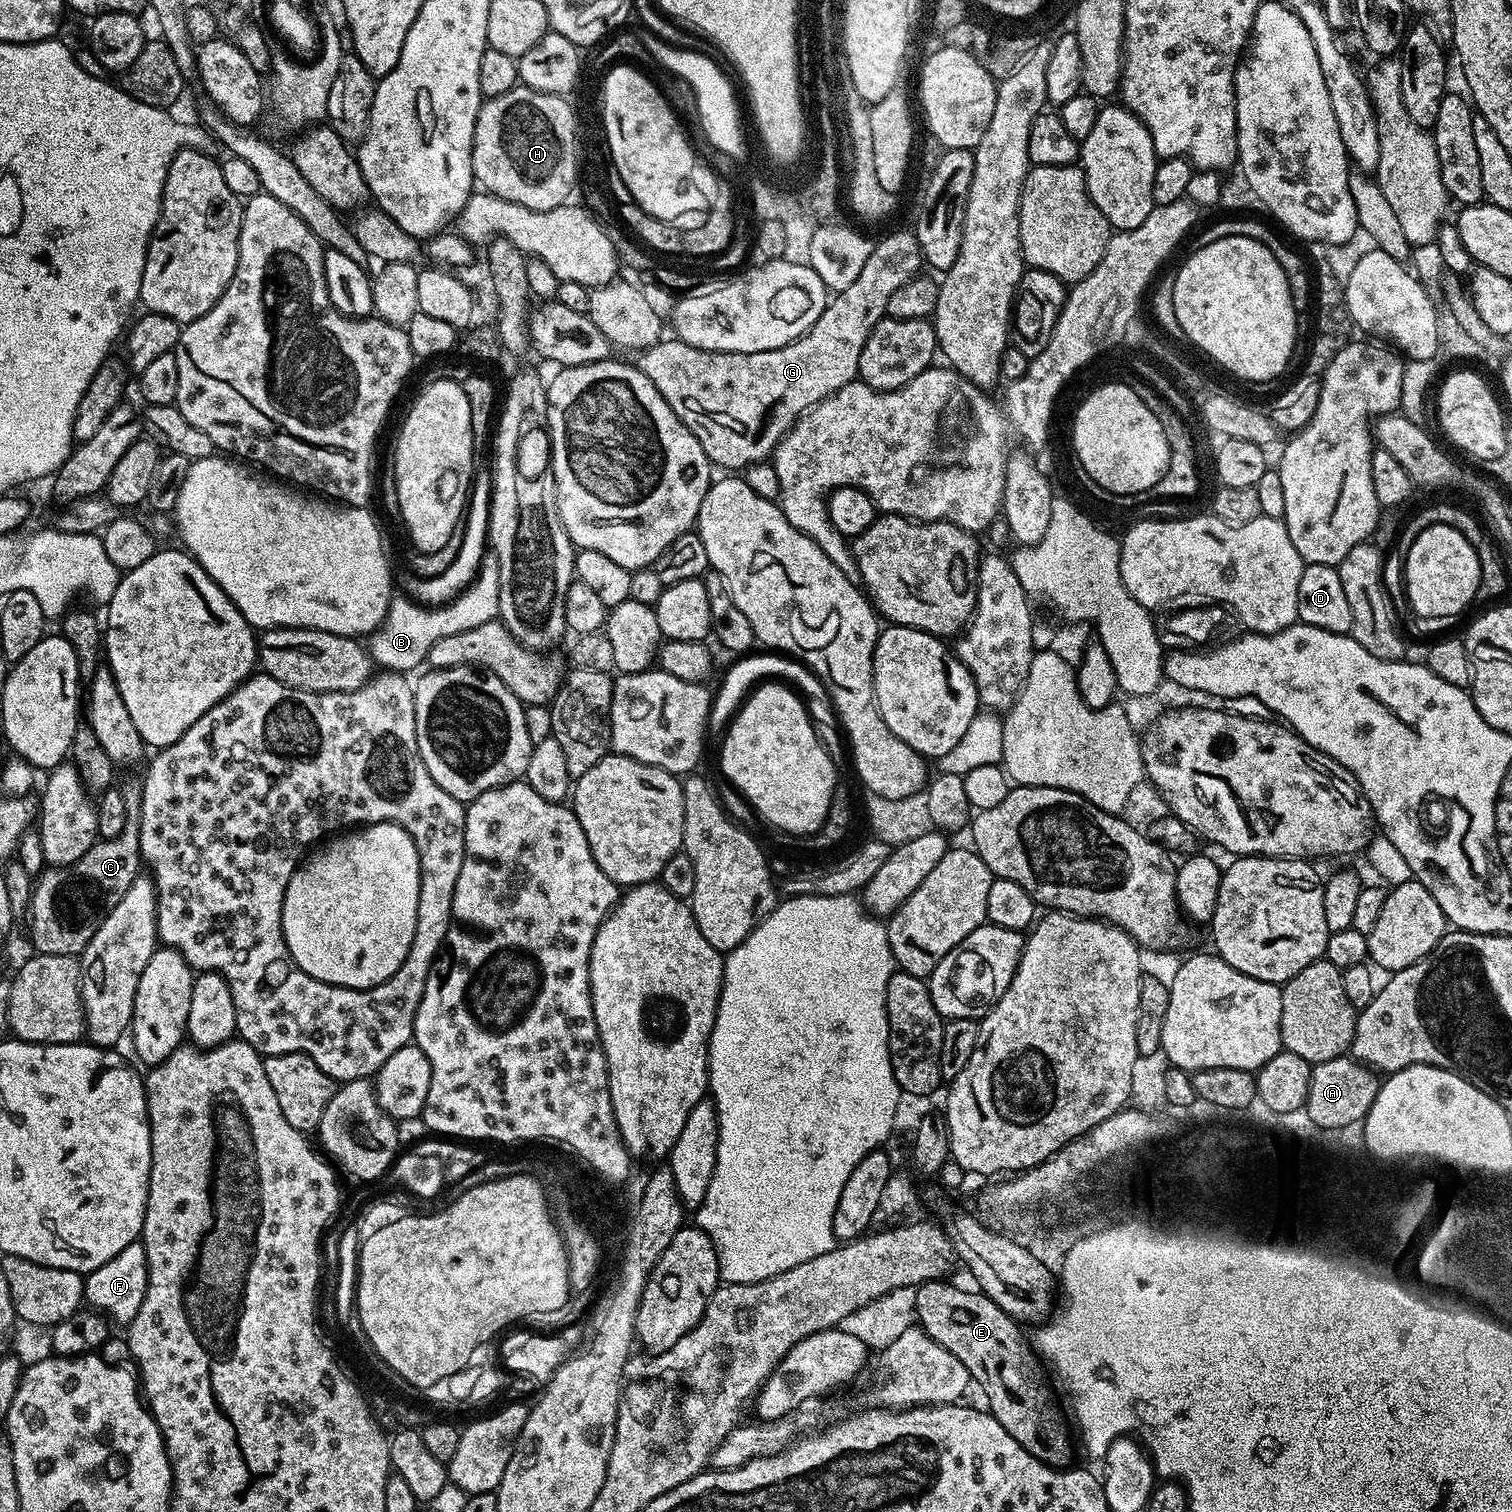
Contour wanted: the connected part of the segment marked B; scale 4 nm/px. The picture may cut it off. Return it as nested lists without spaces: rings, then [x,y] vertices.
[[[488,550],[481,558],[480,569],[472,583],[445,604],[425,606],[404,594],[397,595],[388,604],[387,616],[367,637],[366,647],[381,669],[409,674],[427,661],[434,642],[450,638],[450,634],[462,634],[462,630],[474,630],[474,626],[497,619],[499,610],[500,567],[495,552]]]

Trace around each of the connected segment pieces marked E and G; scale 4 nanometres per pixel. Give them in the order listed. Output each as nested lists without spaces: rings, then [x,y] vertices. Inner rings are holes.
[[[930,1280],[927,1284],[919,1285],[917,1292],[917,1321],[924,1333],[938,1346],[950,1350],[962,1366],[966,1366],[969,1377],[978,1387],[984,1391],[984,1396],[988,1399],[987,1411],[1002,1426],[1006,1426],[1006,1434],[1014,1438],[1027,1452],[1034,1454],[1044,1464],[1051,1464],[1054,1468],[1067,1469],[1073,1463],[1072,1460],[1072,1440],[1068,1437],[1068,1432],[1064,1429],[1064,1424],[1060,1421],[1060,1416],[1056,1412],[1048,1409],[1048,1400],[1044,1397],[1044,1392],[1040,1389],[1040,1380],[1036,1377],[1037,1353],[1033,1345],[1024,1341],[1024,1336],[1020,1333],[1021,1325],[1011,1316],[1007,1316],[1000,1307],[989,1296],[977,1290],[968,1293],[966,1290],[958,1290],[950,1282],[944,1280]]]
[[[908,230],[908,232],[892,232],[889,236],[884,236],[875,241],[873,250],[870,251],[869,258],[866,259],[866,264],[862,268],[862,272],[858,274],[858,278],[851,282],[850,286],[842,289],[841,292],[835,293],[829,299],[828,305],[822,310],[822,314],[818,318],[818,322],[814,322],[814,326],[809,328],[804,335],[799,336],[796,340],[790,341],[786,346],[775,348],[774,350],[762,350],[761,352],[707,352],[701,348],[690,346],[686,342],[675,338],[661,338],[658,343],[649,348],[643,349],[639,353],[640,356],[634,360],[635,367],[639,368],[642,374],[646,374],[646,378],[650,378],[650,382],[654,382],[654,386],[658,390],[658,394],[662,394],[662,398],[666,398],[666,402],[670,406],[670,410],[674,410],[674,414],[686,427],[692,431],[694,438],[698,438],[698,442],[702,446],[702,450],[706,450],[709,460],[713,465],[720,464],[724,470],[743,470],[749,464],[756,464],[760,461],[767,461],[769,457],[776,451],[776,445],[779,444],[780,439],[786,435],[788,431],[796,424],[796,421],[820,400],[824,400],[832,393],[836,392],[844,384],[851,384],[857,379],[859,354],[862,352],[863,344],[867,342],[867,338],[875,327],[875,324],[886,316],[888,311],[888,303],[890,302],[890,294],[894,294],[894,290],[898,286],[906,283],[917,275],[922,268],[922,257],[920,254],[920,247],[916,241],[915,231]]]

